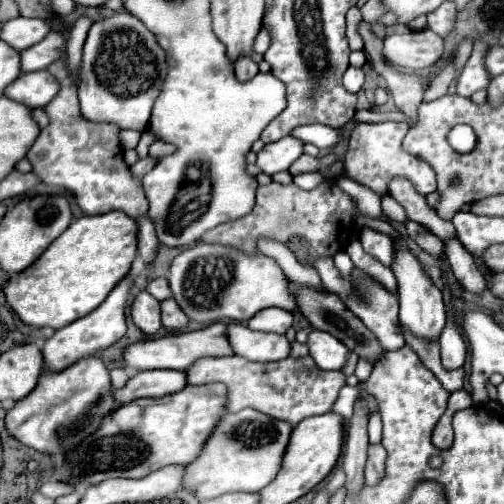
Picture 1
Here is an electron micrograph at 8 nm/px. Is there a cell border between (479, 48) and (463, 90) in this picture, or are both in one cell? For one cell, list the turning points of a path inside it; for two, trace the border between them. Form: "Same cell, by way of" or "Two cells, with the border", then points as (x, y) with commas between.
Same cell, by way of (477, 69), (462, 88)

